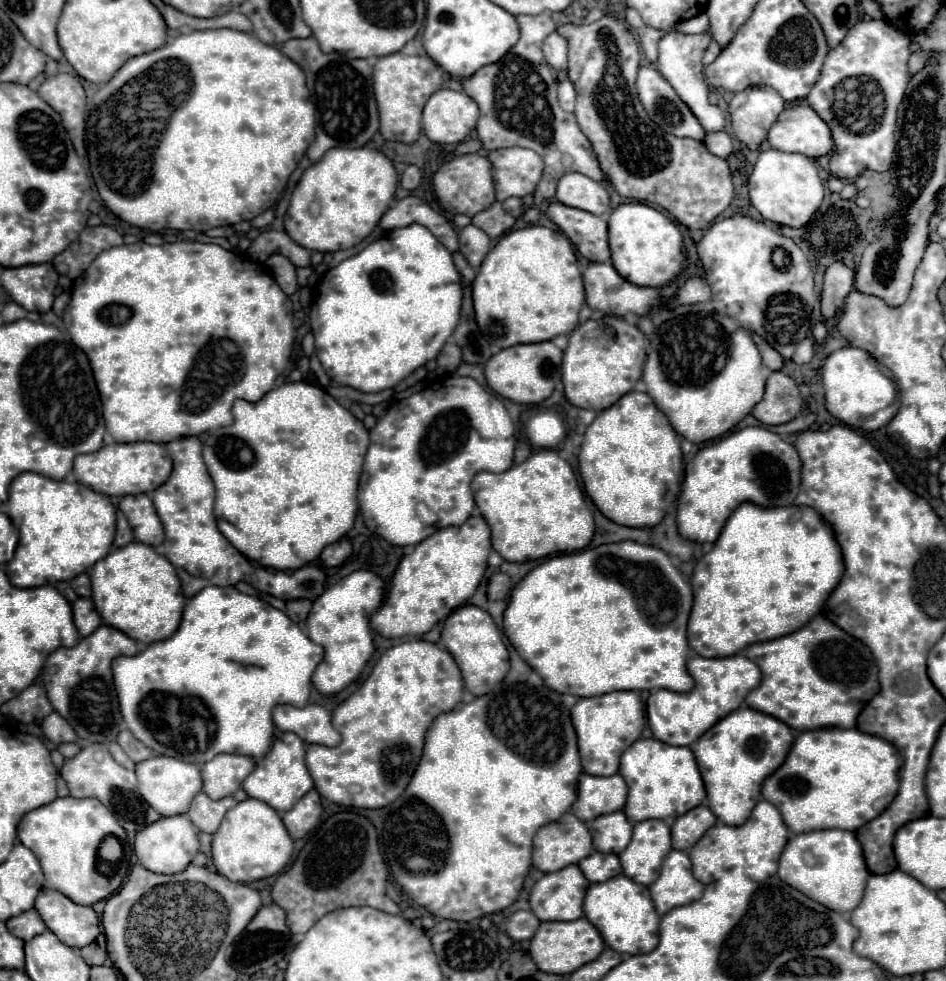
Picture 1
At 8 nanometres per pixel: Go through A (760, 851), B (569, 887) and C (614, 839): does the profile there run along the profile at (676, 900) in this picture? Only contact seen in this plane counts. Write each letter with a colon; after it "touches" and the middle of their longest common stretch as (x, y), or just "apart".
A: touches (691, 870)
B: apart
C: apart

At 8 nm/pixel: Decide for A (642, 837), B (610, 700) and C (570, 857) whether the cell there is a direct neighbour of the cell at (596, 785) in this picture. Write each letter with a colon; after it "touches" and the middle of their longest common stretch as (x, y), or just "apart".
A: apart
B: touches (599, 775)
C: touches (578, 817)

